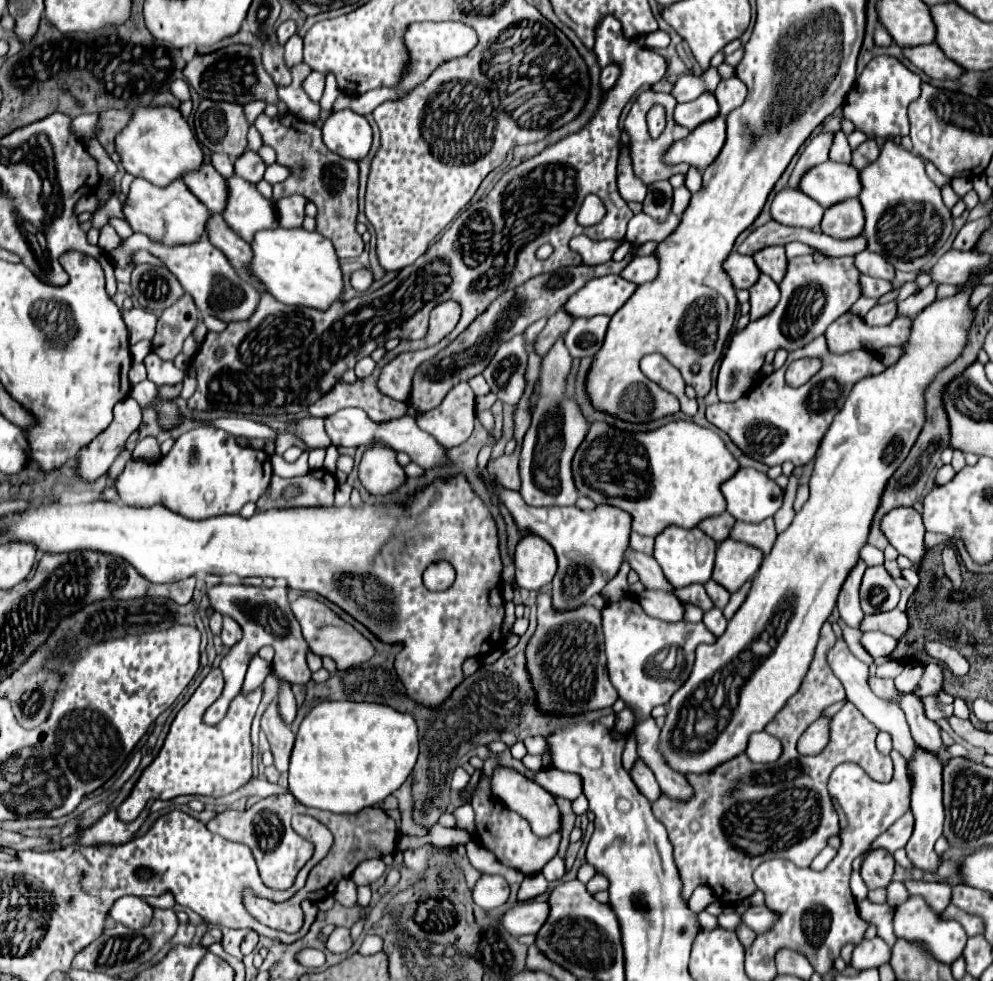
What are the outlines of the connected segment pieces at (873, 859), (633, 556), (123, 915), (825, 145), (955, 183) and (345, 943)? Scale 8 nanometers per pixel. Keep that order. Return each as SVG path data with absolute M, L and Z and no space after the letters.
M875 849L865 855L859 873L861 873L867 889L879 889L879 887L887 887L891 883L893 867L895 867L893 855L887 849Z
M635 549L625 551L625 561L629 561L629 567L641 577L641 583L647 589L663 589L663 591L673 591L673 587L665 581L663 571L659 569L657 561L651 555L639 553Z
M129 895L115 901L115 905L109 911L109 917L131 929L141 929L151 923L153 909L149 907L149 903L145 903L145 899Z
M825 131L825 133L817 133L809 145L805 147L805 151L801 153L797 165L795 165L795 171L789 179L789 185L791 187L797 187L799 185L799 179L803 177L803 173L823 161L829 159L829 149L831 149L831 141L835 137L835 131Z
M959 177L959 179L953 179L953 181L951 181L951 187L953 187L953 191L955 191L959 197L963 197L965 193L969 193L969 191L973 189L973 183L971 179Z
M335 927L325 941L325 949L331 953L345 953L351 947L351 935L347 927Z

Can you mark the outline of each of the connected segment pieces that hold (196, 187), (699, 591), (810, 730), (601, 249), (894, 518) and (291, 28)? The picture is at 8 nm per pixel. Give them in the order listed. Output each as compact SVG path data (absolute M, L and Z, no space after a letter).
M211 163L201 165L197 171L183 173L183 183L189 187L189 191L211 211L211 213L223 213L227 203L227 183L225 177L221 177Z
M699 583L687 585L687 587L683 587L683 589L675 589L675 597L679 597L679 601L691 603L691 605L703 609L703 611L709 611L709 609L713 607L713 603L711 603L711 599L707 597L703 585L699 585Z
M819 719L805 729L805 733L797 742L797 750L801 755L820 753L829 741L829 719Z
M587 235L573 237L569 241L571 251L575 251L583 257L583 263L597 265L611 261L615 249L621 245L621 241L591 241Z
M913 507L891 509L891 513L887 513L881 521L881 533L899 551L899 555L909 557L917 565L921 563L927 551L923 545L925 527L921 515Z
M289 19L289 21L285 21L285 23L279 25L277 37L279 37L279 43L281 43L281 45L283 45L289 37L293 37L293 35L295 35L295 21L293 21L293 19Z

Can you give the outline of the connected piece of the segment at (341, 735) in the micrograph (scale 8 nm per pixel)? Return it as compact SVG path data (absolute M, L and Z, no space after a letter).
M323 701L301 721L289 765L289 791L307 807L331 813L359 813L395 793L415 767L419 735L415 719L379 703Z

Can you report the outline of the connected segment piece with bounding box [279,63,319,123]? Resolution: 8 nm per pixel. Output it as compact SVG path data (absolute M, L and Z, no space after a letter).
M299 63L291 67L291 73L293 73L293 81L289 87L279 87L279 99L287 105L289 113L315 123L319 117L319 103L311 101L303 89L303 79L311 73L311 69L305 63Z

